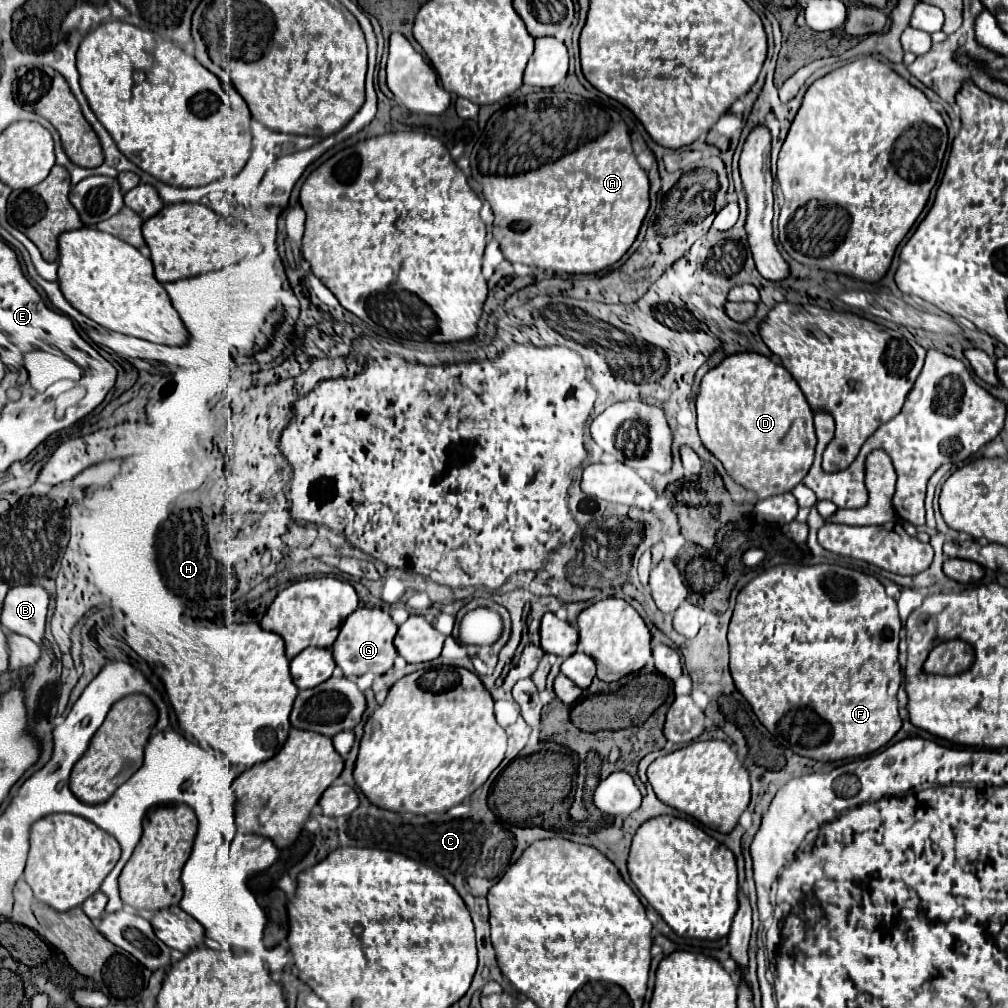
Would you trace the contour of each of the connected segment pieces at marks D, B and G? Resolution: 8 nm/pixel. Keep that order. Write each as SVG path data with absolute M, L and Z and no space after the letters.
M756 352L732 354L702 378L696 408L702 444L722 462L734 482L752 488L760 498L790 492L808 474L816 446L812 410L796 380L784 370L784 366L774 364L770 358Z
M14 586L4 600L2 626L6 630L24 634L34 642L42 642L50 596L42 586Z
M358 608L348 620L342 624L336 642L332 644L332 654L336 664L342 668L346 678L362 676L362 674L386 674L394 666L394 658L398 656L394 646L394 636L398 632L396 622L382 608Z

